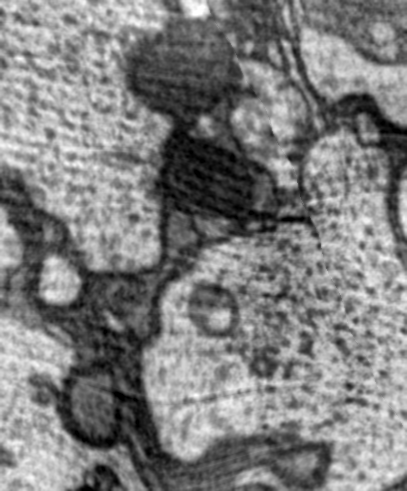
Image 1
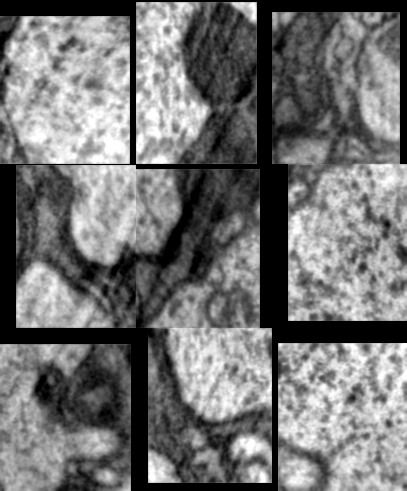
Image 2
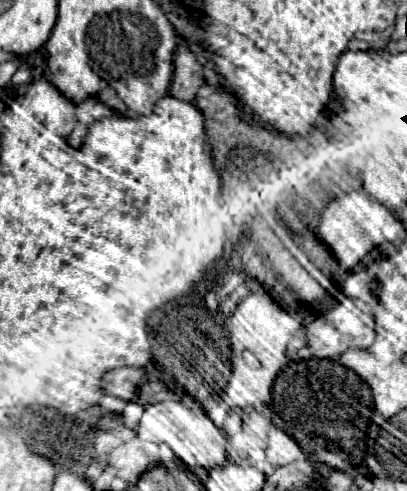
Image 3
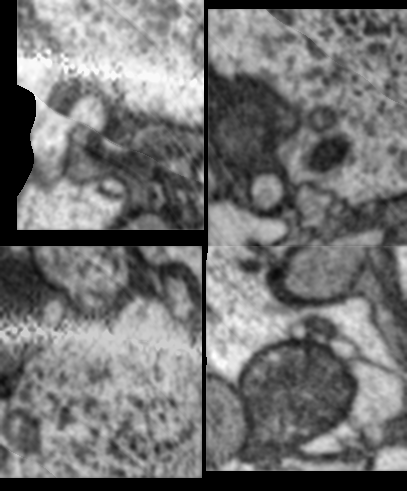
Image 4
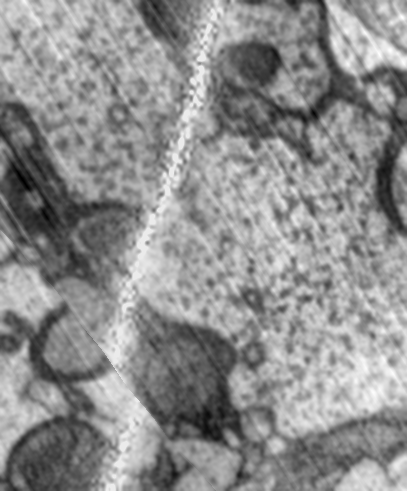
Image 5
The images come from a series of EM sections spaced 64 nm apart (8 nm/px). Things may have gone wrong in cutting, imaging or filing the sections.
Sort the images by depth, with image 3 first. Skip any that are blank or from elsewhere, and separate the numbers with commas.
3, 5, 4, 1, 2

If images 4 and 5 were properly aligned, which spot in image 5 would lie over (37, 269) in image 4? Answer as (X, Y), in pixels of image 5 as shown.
(226, 60)

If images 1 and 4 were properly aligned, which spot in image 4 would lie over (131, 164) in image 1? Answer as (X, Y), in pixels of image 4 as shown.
(171, 17)

